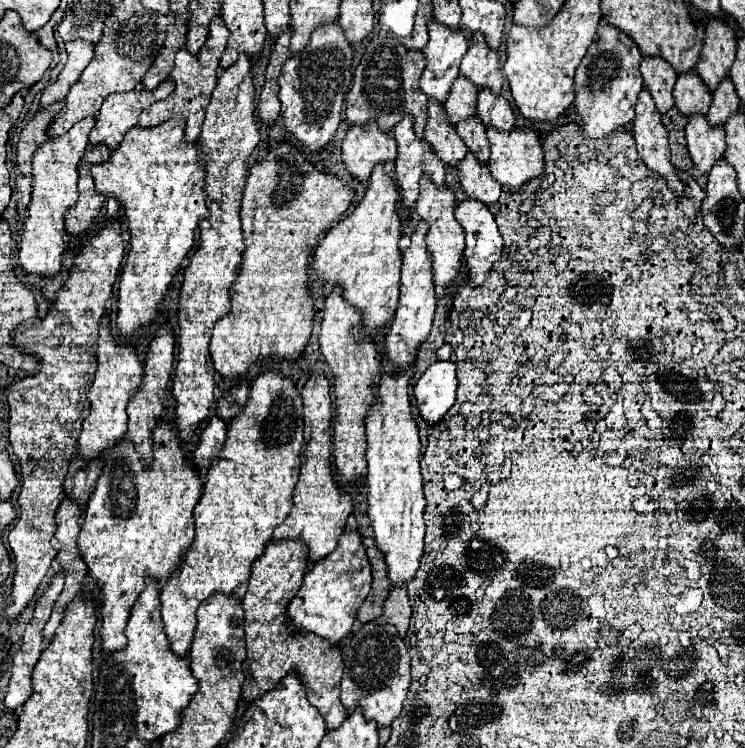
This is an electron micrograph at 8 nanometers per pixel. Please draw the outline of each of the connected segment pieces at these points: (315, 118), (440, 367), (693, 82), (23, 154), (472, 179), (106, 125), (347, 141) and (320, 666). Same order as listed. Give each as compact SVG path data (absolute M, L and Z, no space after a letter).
M328 22L322 24L310 38L310 44L296 56L288 58L282 74L278 78L280 90L278 90L278 100L282 104L282 118L284 118L284 128L290 134L290 138L300 144L302 148L306 148L308 152L318 152L322 150L336 134L336 128L340 124L340 114L342 114L342 100L344 94L350 90L352 86L352 46L348 44L342 28L338 26L338 22Z
M438 360L426 368L418 378L414 394L420 416L428 424L436 424L456 402L456 364L452 360Z
M682 74L678 76L674 86L674 102L678 112L682 112L682 116L686 118L706 116L712 102L712 94L702 84L698 74Z
M64 100L48 106L46 110L38 110L34 114L34 118L22 128L20 132L20 140L16 144L16 162L20 172L26 178L32 178L32 156L36 152L36 148L48 140L46 130L50 126L50 122L54 120L56 112L60 112L64 108Z
M470 152L466 154L466 158L458 166L460 166L458 168L460 184L462 184L468 198L480 200L486 206L492 206L492 204L498 202L498 196L500 196L502 188L488 174L488 166L482 166L474 158L474 154L470 154Z
M166 80L162 82L156 92L146 92L146 90L132 90L124 94L112 94L104 100L96 124L90 132L90 146L100 146L106 144L110 150L116 150L118 144L122 142L124 134L136 126L138 116L142 110L152 106L158 100L164 100L168 94L172 94L174 82Z
M376 122L352 126L342 140L342 162L352 178L368 182L376 164L392 168L396 162L396 142L384 134Z
M278 540L270 542L264 550L264 554L254 562L252 576L248 580L248 590L242 600L242 610L246 614L244 618L244 632L246 632L246 660L244 660L244 674L246 680L242 684L242 698L252 704L256 698L264 696L268 690L274 690L278 684L282 684L284 676L296 674L298 680L302 680L302 686L306 690L306 696L312 706L318 708L322 718L326 720L326 730L336 730L346 720L348 712L340 704L340 678L342 678L342 656L340 650L330 646L324 638L314 634L296 634L292 636L288 624L286 624L286 606L292 600L292 596L298 592L304 572L308 568L308 548L300 540Z

